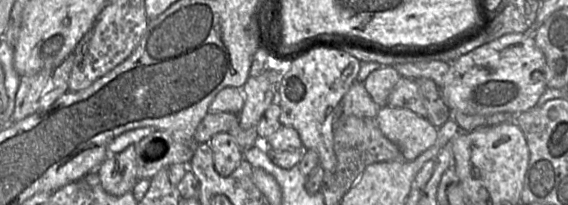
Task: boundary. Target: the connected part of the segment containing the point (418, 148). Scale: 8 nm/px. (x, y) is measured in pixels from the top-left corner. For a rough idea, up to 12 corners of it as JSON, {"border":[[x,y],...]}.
{"border":[[406,108],[375,121],[408,161],[432,147],[438,128]]}

